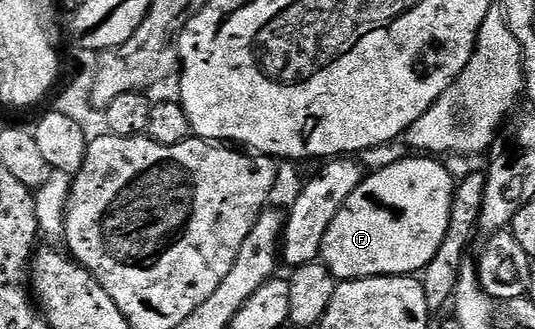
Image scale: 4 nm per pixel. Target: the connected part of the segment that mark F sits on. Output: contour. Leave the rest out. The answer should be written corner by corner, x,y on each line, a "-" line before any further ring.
422,154
398,161
386,169
371,171
362,184
348,194
348,202
344,202
336,218
332,218
332,226
328,226
328,234
324,234
321,263
338,282
421,273
440,250
448,232
455,187
456,181
448,174
443,161

